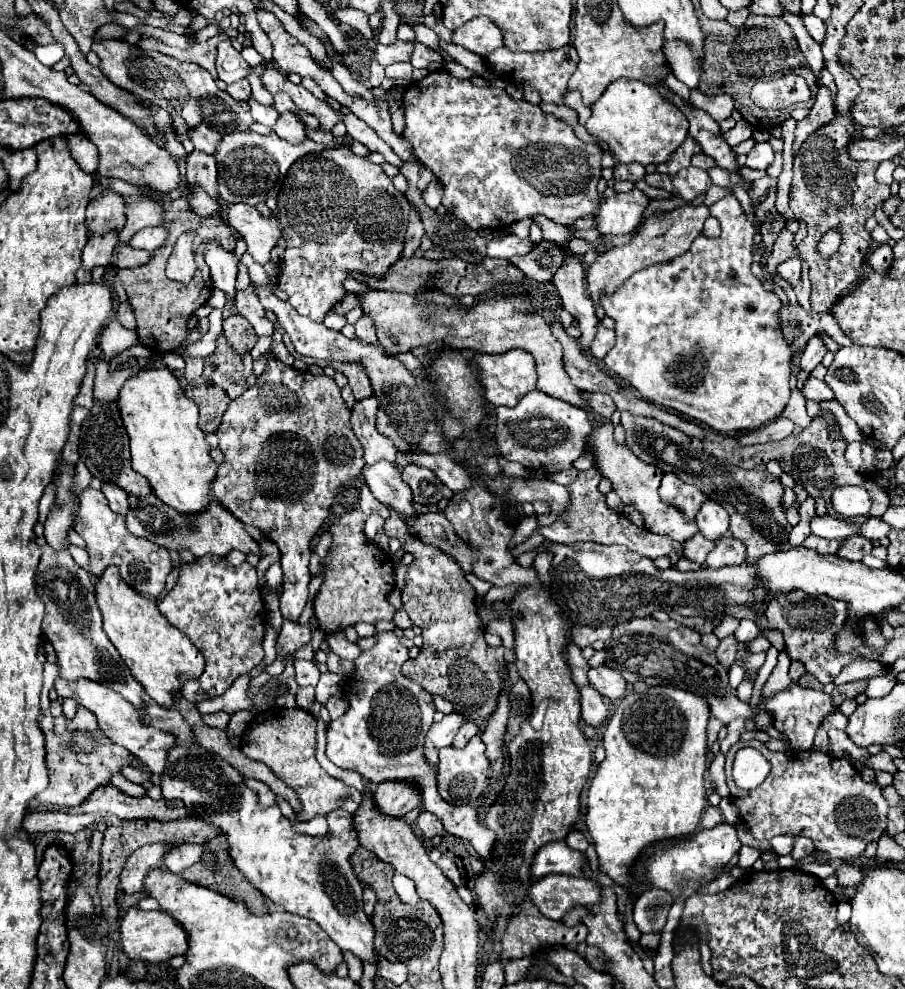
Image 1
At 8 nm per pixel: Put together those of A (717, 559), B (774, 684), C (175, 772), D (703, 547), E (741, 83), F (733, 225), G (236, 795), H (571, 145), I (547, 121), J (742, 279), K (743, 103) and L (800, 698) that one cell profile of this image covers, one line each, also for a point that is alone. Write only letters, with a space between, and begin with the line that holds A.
A
B
C G
D
E K
F J
H I
L

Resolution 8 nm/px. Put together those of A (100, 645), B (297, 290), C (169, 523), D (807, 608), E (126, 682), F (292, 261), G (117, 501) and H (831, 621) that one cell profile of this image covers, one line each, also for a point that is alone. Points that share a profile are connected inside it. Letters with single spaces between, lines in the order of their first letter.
A E
B F
C
D H
G

